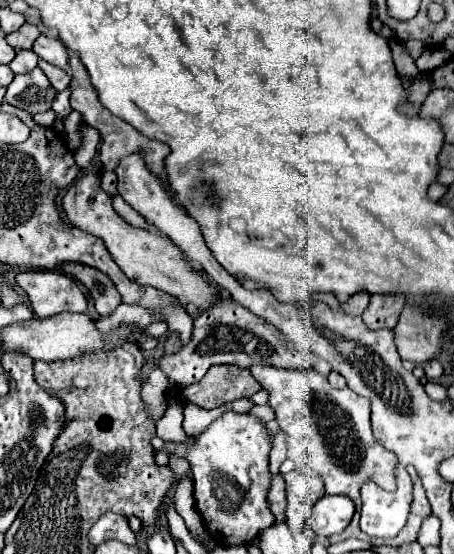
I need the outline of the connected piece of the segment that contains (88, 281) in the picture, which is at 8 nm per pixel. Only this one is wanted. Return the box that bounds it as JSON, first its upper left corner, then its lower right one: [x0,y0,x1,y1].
[60,262,122,316]

